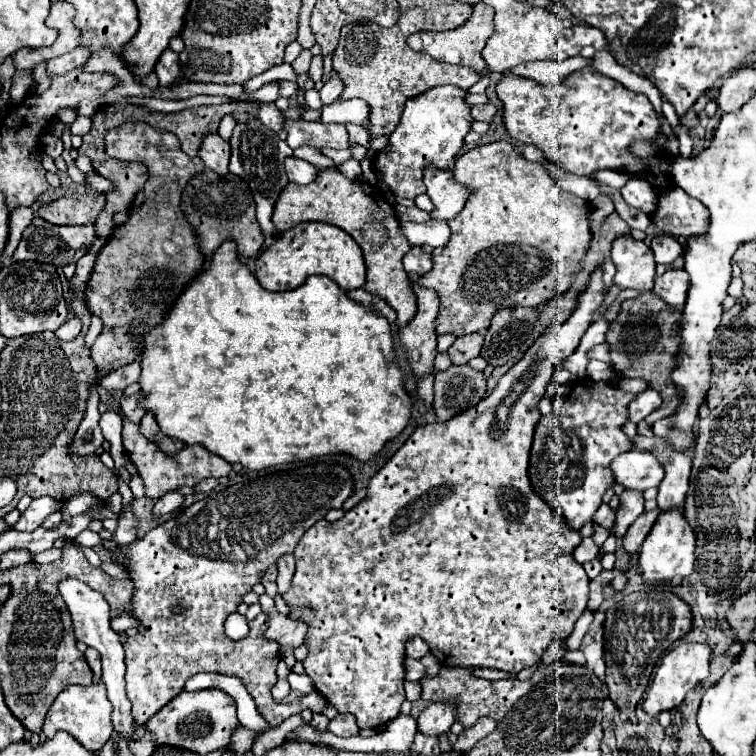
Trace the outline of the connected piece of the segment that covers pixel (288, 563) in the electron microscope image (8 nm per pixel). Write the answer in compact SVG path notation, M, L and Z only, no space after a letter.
M284 554L282 558L278 558L278 560L276 560L276 566L278 566L278 578L276 578L278 592L280 592L280 594L284 594L284 592L290 588L290 582L292 582L294 556L292 556L292 554Z

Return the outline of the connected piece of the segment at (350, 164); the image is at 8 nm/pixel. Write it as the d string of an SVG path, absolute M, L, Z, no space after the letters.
M354 158L343 162L341 165L337 166L337 169L351 180L359 181L362 179L360 163Z

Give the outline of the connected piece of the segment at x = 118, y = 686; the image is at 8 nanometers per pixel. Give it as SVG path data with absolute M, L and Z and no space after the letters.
M62 578L58 584L58 590L70 610L72 616L72 624L74 624L74 634L78 640L82 640L86 646L92 646L100 652L102 656L102 682L108 690L108 700L114 706L112 712L112 726L118 734L122 734L128 742L134 742L134 730L136 730L136 722L134 716L130 712L130 700L126 696L126 682L124 682L124 672L126 672L126 664L124 664L124 648L120 642L120 636L110 628L110 606L104 600L104 596L96 590L92 590L88 584L84 584L82 580L76 578Z

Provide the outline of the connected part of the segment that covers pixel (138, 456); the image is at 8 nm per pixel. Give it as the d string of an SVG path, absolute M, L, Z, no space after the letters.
M126 418L122 422L124 422L124 432L122 432L124 434L122 436L124 454L136 466L140 478L144 480L144 498L160 498L166 492L178 490L182 486L196 486L204 478L222 478L222 476L228 476L228 472L232 470L232 466L226 460L222 460L220 456L208 452L204 446L198 446L198 444L184 446L180 450L180 454L166 456L164 452L160 452L160 448L152 440L148 440L148 438L144 438L140 434L140 426L138 424L128 422Z

